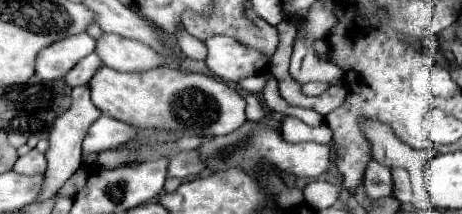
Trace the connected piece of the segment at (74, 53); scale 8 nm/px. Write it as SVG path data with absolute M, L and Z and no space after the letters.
M79 33L73 37L65 37L45 47L35 61L35 75L47 81L55 81L65 77L65 73L83 57L93 53L95 39L87 33Z

